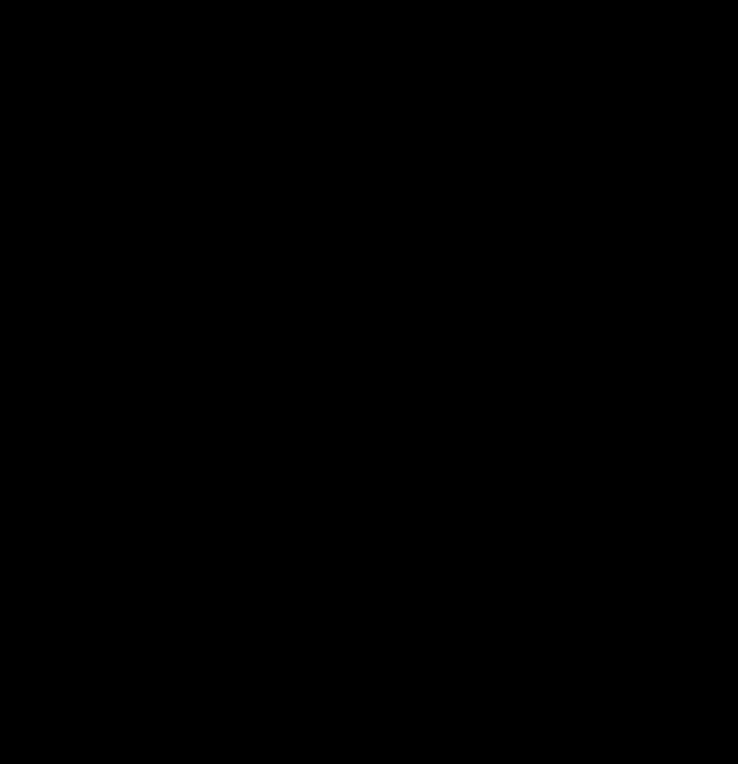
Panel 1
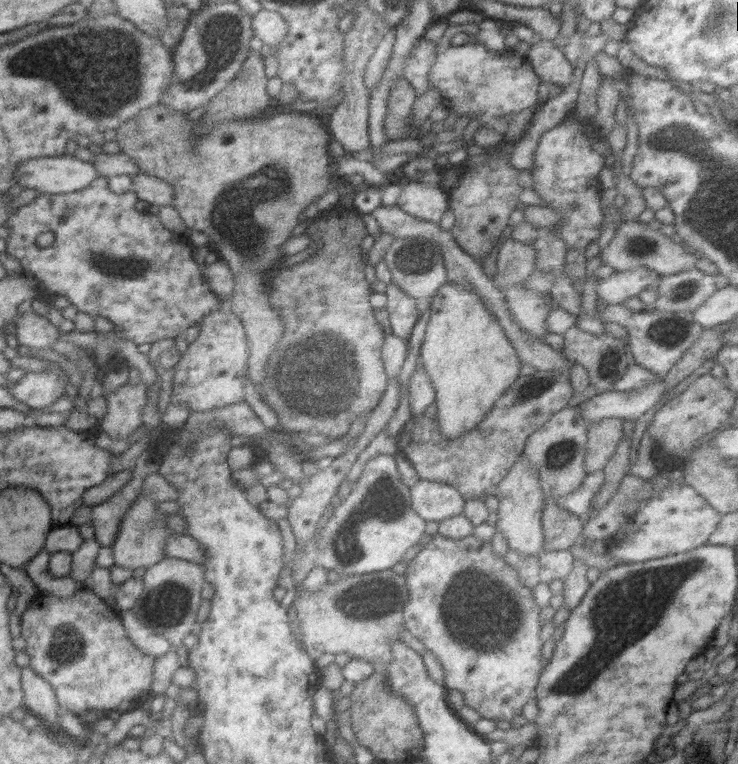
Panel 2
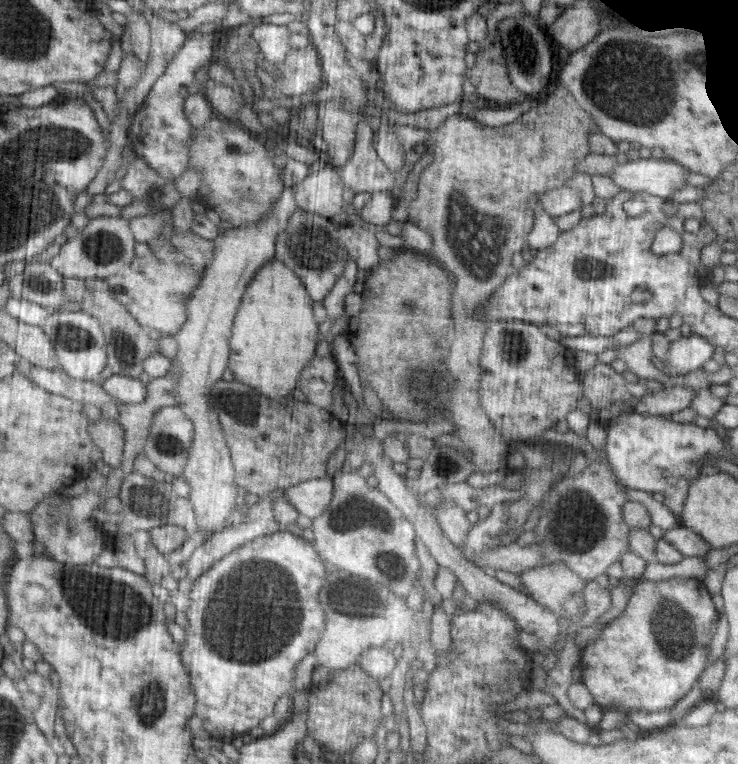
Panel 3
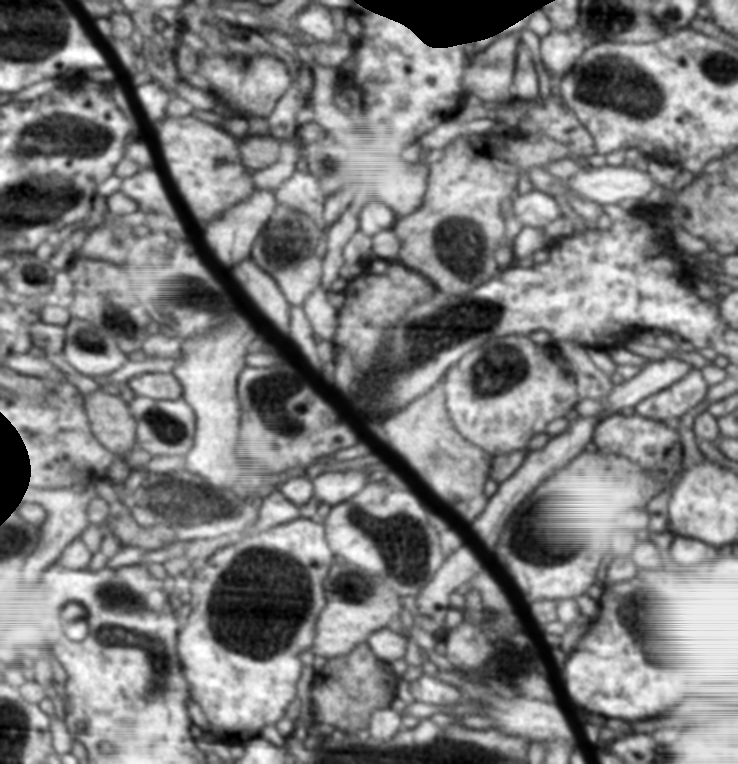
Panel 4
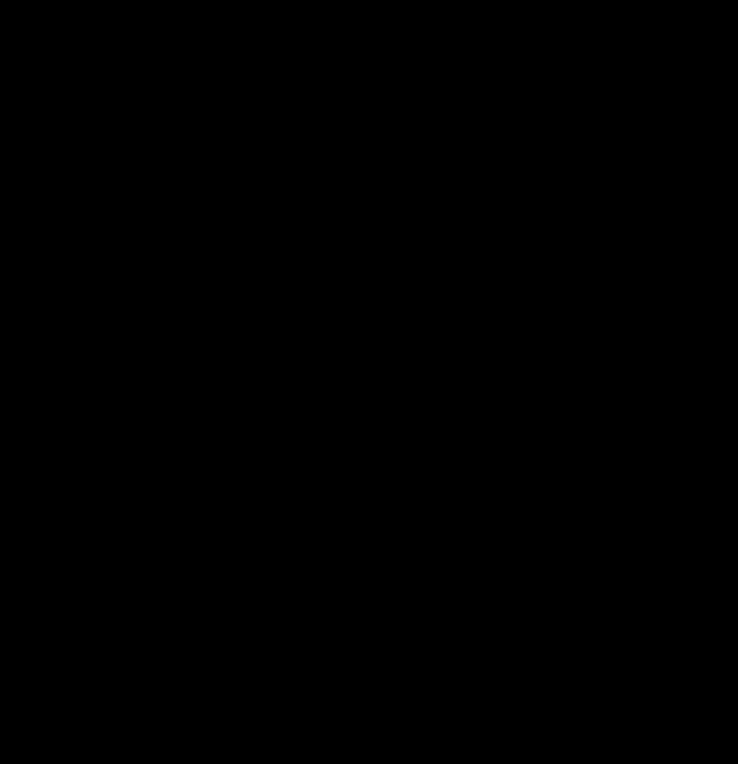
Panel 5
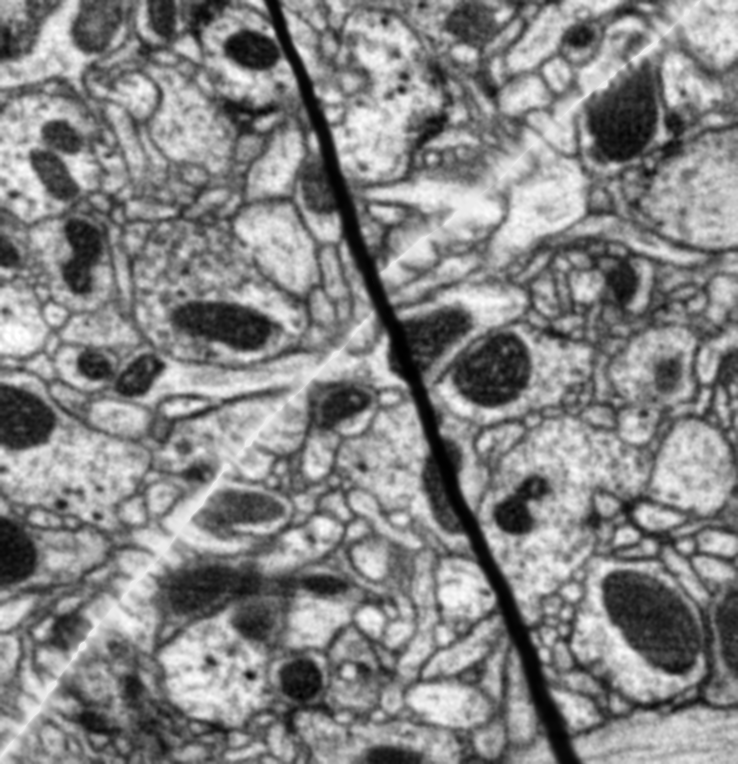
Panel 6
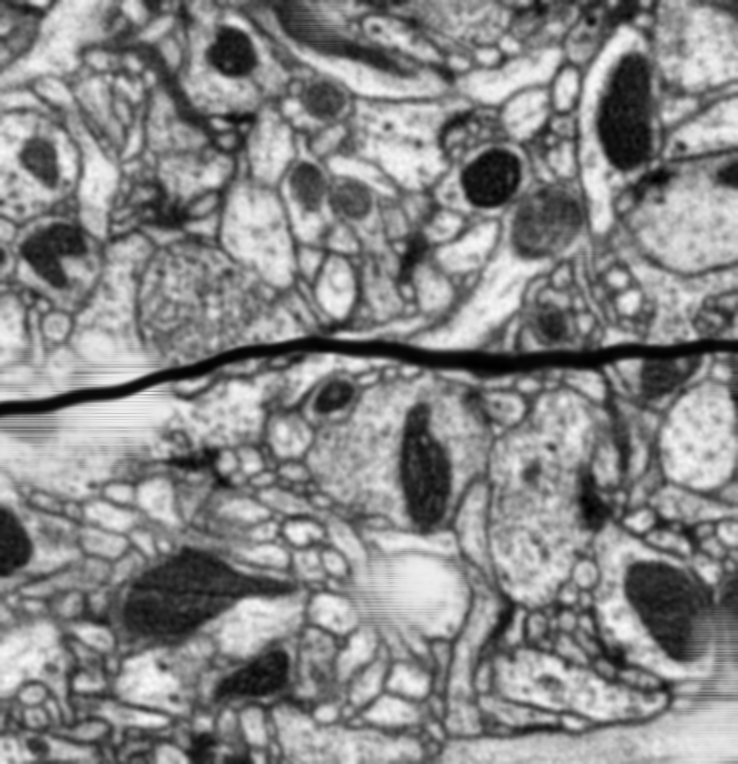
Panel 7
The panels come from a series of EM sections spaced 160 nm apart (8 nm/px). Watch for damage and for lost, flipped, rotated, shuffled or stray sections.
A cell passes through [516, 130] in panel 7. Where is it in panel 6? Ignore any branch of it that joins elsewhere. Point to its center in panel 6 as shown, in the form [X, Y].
[526, 92]

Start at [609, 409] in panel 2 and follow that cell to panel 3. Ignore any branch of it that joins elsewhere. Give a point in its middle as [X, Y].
[84, 392]

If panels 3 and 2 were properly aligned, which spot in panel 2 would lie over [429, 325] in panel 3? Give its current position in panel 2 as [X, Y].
[308, 325]

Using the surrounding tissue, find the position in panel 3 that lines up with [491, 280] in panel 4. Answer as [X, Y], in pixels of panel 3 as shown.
[500, 273]

